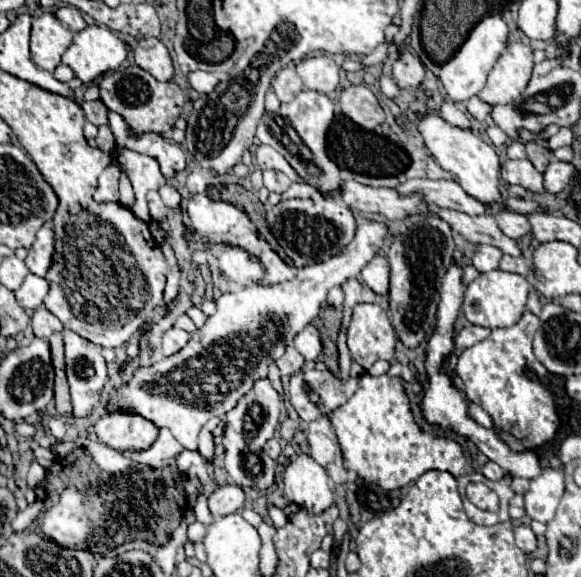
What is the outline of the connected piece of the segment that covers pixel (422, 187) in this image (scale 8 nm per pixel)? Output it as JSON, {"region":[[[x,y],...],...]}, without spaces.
{"region":[[[410,180],[410,182],[404,182],[402,186],[398,186],[396,190],[400,194],[422,192],[428,202],[434,202],[442,208],[466,212],[470,216],[486,214],[490,208],[490,206],[478,202],[476,198],[470,198],[470,194],[466,194],[456,180]]]}

